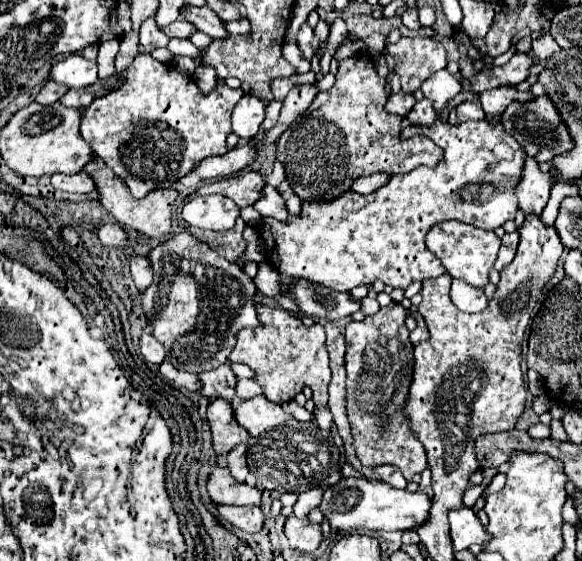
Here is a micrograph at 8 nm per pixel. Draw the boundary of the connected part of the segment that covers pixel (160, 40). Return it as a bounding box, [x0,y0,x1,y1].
[139,18,169,54]

